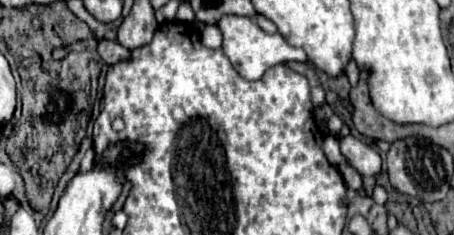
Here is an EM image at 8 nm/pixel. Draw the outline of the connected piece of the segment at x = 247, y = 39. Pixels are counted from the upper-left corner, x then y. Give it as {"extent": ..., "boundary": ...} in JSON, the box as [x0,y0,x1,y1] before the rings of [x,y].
{"extent":[218,16,306,80],"boundary":[[[224,16],[218,22],[218,28],[222,30],[224,36],[224,44],[222,50],[228,56],[228,60],[232,62],[234,70],[246,78],[246,80],[260,80],[264,76],[264,72],[280,62],[306,62],[306,54],[302,48],[294,48],[288,46],[286,40],[280,34],[268,34],[264,32],[252,18],[240,18],[240,16]]]}

